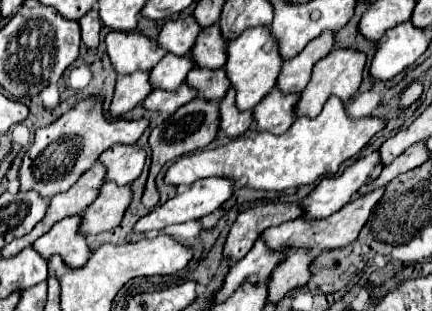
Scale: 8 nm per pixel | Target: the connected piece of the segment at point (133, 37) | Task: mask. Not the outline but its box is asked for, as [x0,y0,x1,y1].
[105,31,167,75]

